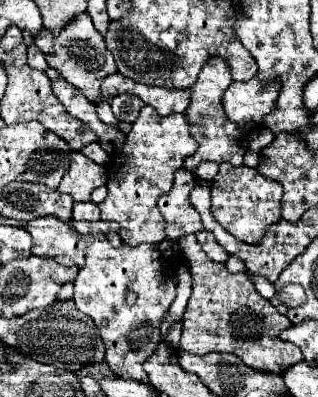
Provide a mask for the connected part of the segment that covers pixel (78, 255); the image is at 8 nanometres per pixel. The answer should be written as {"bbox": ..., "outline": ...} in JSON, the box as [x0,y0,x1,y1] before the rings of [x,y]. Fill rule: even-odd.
{"bbox":[23,217,106,267],"outline":[[[41,217],[41,219],[33,219],[27,225],[23,225],[31,235],[33,235],[33,253],[35,255],[53,255],[59,263],[65,265],[73,265],[77,263],[79,267],[85,264],[85,250],[89,244],[96,240],[106,240],[106,235],[97,233],[90,235],[81,235],[77,233],[69,221],[61,221],[57,217]]]}

